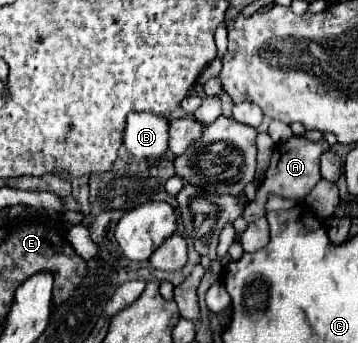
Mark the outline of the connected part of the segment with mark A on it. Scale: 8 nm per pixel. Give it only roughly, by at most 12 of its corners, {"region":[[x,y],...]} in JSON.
{"region":[[303,136],[277,144],[255,202],[243,218],[263,214],[267,194],[307,198],[323,178],[327,142]]}

